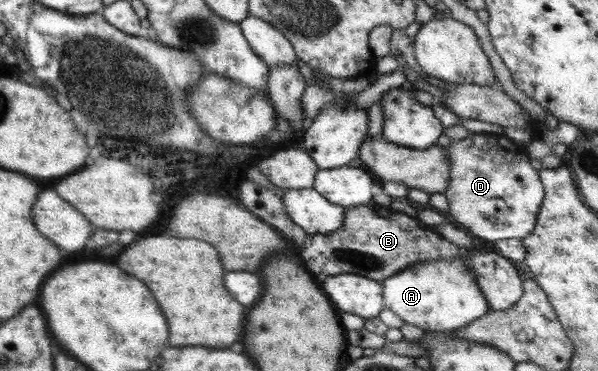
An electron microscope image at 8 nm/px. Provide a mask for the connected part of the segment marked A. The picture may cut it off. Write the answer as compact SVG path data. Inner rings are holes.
M466 251L451 260L428 260L415 263L406 270L380 283L383 305L405 324L427 332L455 332L489 312L475 277L466 266Z

